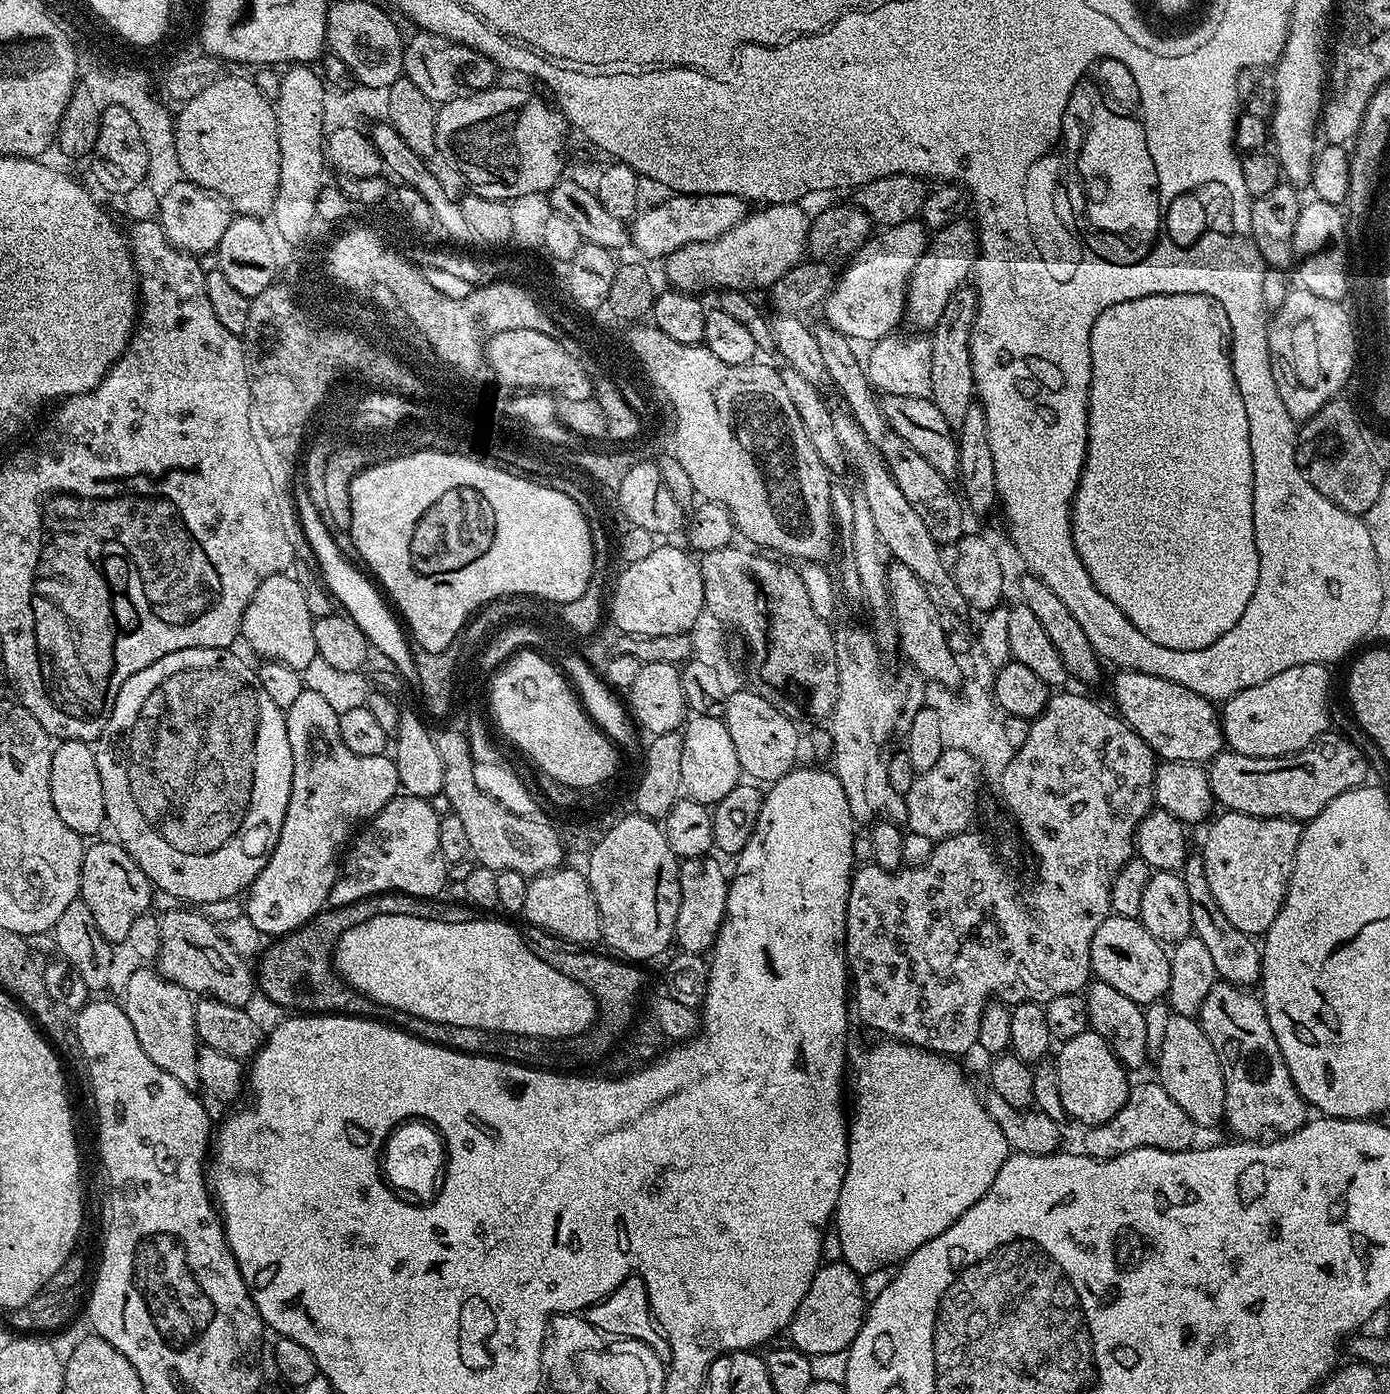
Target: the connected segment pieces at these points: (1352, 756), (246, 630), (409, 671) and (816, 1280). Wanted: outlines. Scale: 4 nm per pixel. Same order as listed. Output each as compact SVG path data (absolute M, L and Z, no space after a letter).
M1335 730L1321 736L1315 743L1300 752L1280 757L1246 757L1231 750L1221 750L1207 765L1208 781L1217 805L1230 812L1241 812L1251 816L1274 818L1282 816L1285 820L1307 822L1314 819L1338 794L1346 794L1346 790L1361 787L1368 776L1368 760L1364 752L1356 744L1351 744Z
M281 574L266 578L262 586L254 594L254 598L246 606L244 617L240 623L242 640L245 640L258 655L264 656L265 661L277 660L280 664L285 664L297 670L304 670L310 666L310 662L318 657L314 642L314 624L310 607L306 606L306 594L303 593L302 586L295 580L292 574Z
M301 490L297 491L295 493L295 503L296 515L300 519L302 530L305 531L308 544L311 546L313 554L319 564L320 575L323 582L328 592L334 597L335 603L365 632L369 645L371 645L375 651L377 648L377 650L412 683L412 686L419 685L418 666L412 657L412 644L406 635L405 629L402 627L401 621L397 619L393 609L386 603L381 589L377 587L363 571L360 573L359 570L340 553L340 548L336 545L339 544L337 537L333 536L330 529L327 528L326 522L323 521L320 512L315 508L314 502L311 501L309 493L304 490L303 492L301 492Z
M843 1260L823 1263L811 1280L810 1290L802 1298L788 1327L791 1345L810 1358L820 1354L845 1352L851 1347L864 1322L867 1301L863 1279Z

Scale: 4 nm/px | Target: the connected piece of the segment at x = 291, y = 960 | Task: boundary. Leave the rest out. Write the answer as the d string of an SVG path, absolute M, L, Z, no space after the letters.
M325 907L301 928L287 932L280 941L284 943L284 964L286 964L286 1010L296 1014L335 1014L337 1016L377 1015L377 1005L367 1000L345 984L334 967L334 949L341 934L350 930L352 911L347 908Z

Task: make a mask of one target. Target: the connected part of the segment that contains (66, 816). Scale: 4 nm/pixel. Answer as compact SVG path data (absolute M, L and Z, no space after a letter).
M61 740L52 749L52 765L50 766L50 798L54 798L54 810L58 810L58 818L70 830L74 830L81 838L92 838L100 827L105 827L104 795L102 794L102 778L98 774L98 762L91 743L82 740Z

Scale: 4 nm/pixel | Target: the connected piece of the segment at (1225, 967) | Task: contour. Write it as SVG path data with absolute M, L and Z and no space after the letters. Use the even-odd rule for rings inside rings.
M1200 854L1189 855L1182 869L1182 875L1186 882L1186 895L1190 897L1190 922L1193 933L1202 940L1207 951L1211 953L1214 962L1214 970L1217 977L1227 984L1239 984L1241 986L1256 986L1262 980L1262 952L1257 941L1247 936L1230 918L1226 918L1222 906L1218 906L1214 893L1206 882L1206 870L1204 858ZM1257 944L1257 948L1256 948Z

